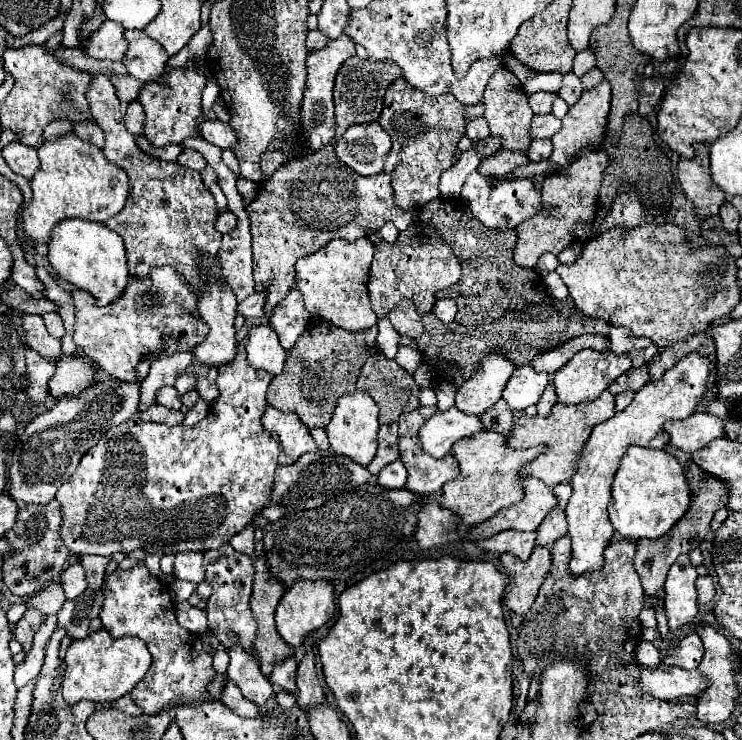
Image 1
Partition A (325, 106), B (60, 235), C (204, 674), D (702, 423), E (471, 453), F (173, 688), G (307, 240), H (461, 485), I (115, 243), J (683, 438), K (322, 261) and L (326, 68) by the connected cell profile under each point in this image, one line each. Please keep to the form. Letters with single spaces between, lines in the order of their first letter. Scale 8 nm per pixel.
A L
B I
C F
D J
E H
G
K

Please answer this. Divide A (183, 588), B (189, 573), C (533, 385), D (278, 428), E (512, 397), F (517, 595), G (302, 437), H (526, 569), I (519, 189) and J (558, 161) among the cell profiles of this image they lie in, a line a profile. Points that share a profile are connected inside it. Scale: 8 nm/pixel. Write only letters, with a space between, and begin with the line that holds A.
A
B
C E
D G
F H
I
J

